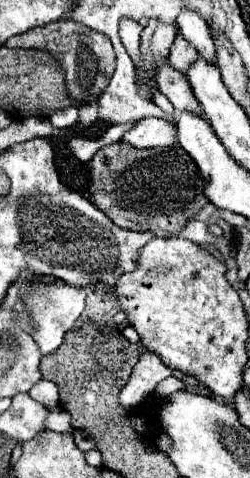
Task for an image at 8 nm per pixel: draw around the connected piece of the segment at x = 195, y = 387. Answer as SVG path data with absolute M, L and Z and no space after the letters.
M186 377L184 379L184 391L190 391L190 393L198 393L198 395L206 395L206 397L212 397L212 393L198 381L194 381L194 377Z

